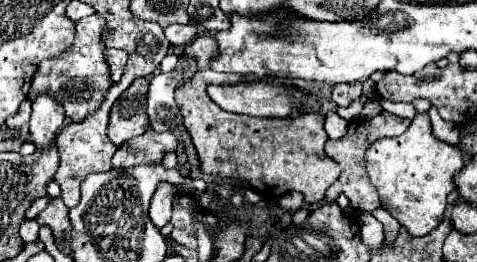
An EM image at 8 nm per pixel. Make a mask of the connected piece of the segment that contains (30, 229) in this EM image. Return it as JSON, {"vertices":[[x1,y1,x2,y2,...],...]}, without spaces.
{"vertices":[[27,219,27,221,21,225,21,229,19,229,21,239,23,239,25,243,37,241,37,237,39,237,39,229,41,229,41,225,39,225,35,219]]}

